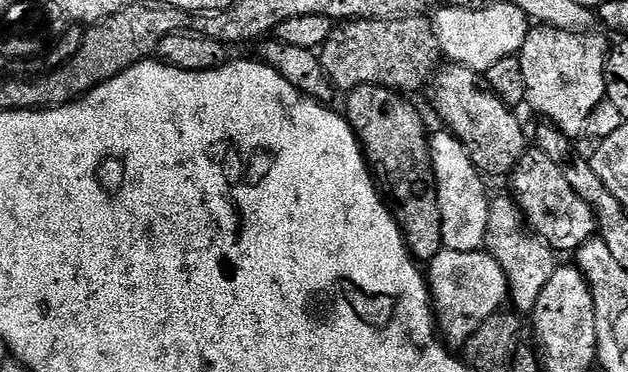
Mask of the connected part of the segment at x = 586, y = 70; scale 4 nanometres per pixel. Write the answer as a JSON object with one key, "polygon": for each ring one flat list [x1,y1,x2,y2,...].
{"polygon":[[538,25,531,28,524,39,522,66,524,67,524,87,526,101,538,113,543,113,545,120,556,126,561,133,567,133,572,139,581,138,586,132,588,115,592,115,592,107,599,105,606,96,606,54,608,44,594,31,571,31,569,29,553,29,550,25]]}

